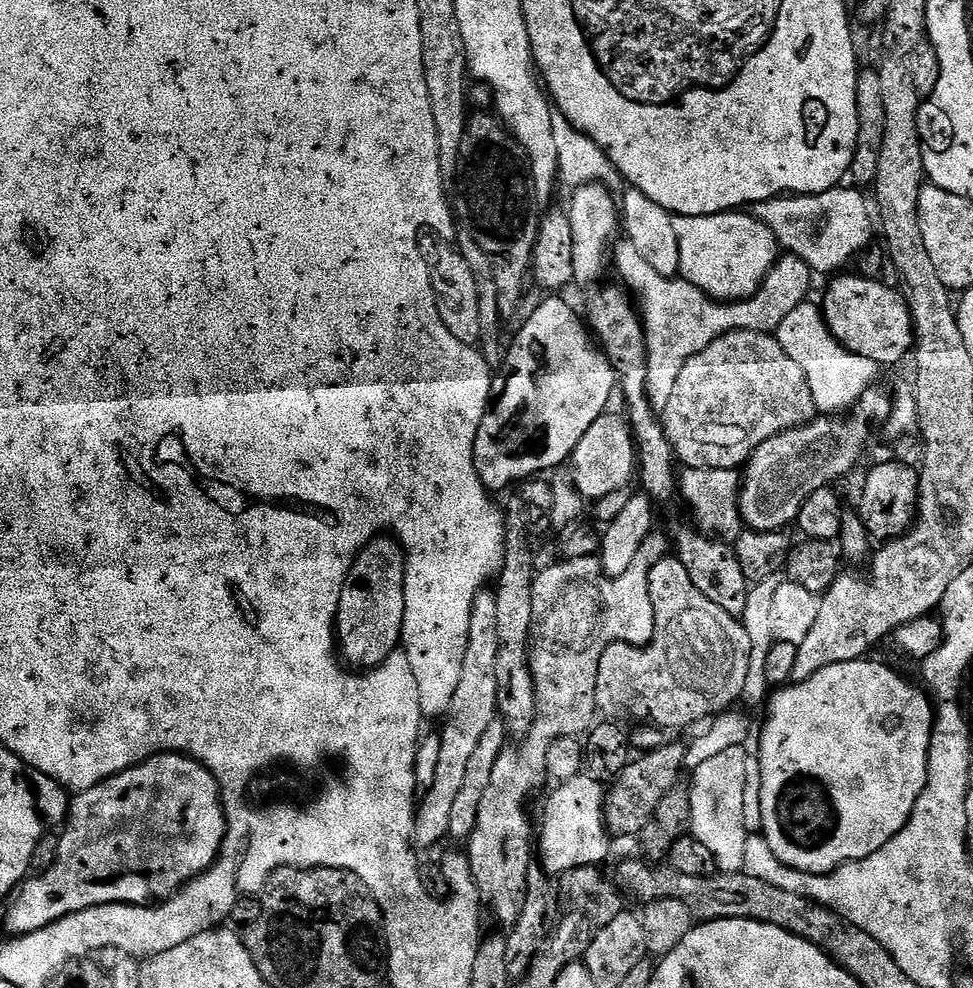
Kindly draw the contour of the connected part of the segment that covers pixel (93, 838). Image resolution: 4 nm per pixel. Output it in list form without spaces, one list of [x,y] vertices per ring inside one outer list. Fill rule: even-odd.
[[[161,752],[143,764],[122,770],[98,786],[71,797],[66,827],[59,833],[60,845],[54,866],[43,874],[25,879],[7,901],[11,935],[18,937],[37,932],[71,912],[81,912],[94,906],[148,906],[168,900],[195,876],[212,867],[223,849],[227,830],[228,819],[224,816],[220,783],[205,764],[199,764],[187,754]]]

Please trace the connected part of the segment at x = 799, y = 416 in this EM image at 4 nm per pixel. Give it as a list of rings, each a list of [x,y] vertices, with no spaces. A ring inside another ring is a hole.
[[[727,332],[682,366],[682,374],[678,374],[674,390],[670,393],[670,402],[666,402],[662,409],[662,423],[677,461],[684,468],[739,469],[747,465],[749,456],[755,448],[762,446],[762,442],[791,428],[801,428],[817,415],[814,394],[810,394],[802,366],[798,366],[798,362],[782,350],[775,335],[767,332]]]

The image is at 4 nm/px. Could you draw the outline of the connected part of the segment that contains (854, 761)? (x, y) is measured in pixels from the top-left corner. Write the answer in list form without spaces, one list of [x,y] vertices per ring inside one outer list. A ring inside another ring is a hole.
[[[861,658],[850,662],[838,662],[818,670],[809,680],[789,683],[781,687],[772,696],[768,704],[768,721],[764,724],[764,733],[760,736],[760,824],[762,835],[767,838],[770,850],[786,866],[810,874],[826,874],[852,860],[870,858],[874,850],[882,850],[894,834],[906,826],[912,816],[918,798],[924,793],[928,781],[928,751],[932,737],[934,705],[923,687],[911,684],[904,676],[899,676],[892,668],[879,664],[873,658]]]

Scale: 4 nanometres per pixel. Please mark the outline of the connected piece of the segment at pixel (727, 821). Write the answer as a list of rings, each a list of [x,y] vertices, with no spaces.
[[[734,746],[702,762],[702,766],[691,773],[690,832],[714,854],[720,872],[742,872],[746,862],[746,842],[750,835],[748,820],[744,817],[744,807],[748,804],[748,751],[745,746]]]

